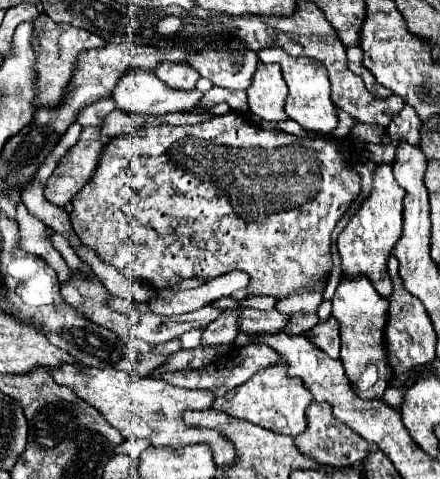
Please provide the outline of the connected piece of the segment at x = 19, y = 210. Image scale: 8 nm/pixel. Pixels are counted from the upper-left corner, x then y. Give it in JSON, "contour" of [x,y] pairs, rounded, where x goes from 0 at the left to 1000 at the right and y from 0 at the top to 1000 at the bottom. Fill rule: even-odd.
{"contour":[[[55,424],[36,428],[36,461],[41,461],[41,495],[45,495],[45,516],[59,528],[73,528],[91,541],[100,541],[132,574],[136,595],[155,591],[164,578],[164,566],[155,562],[150,545],[141,541],[141,532],[118,516],[118,507],[100,495],[100,478],[105,470],[82,457],[73,445],[64,445]]]}

